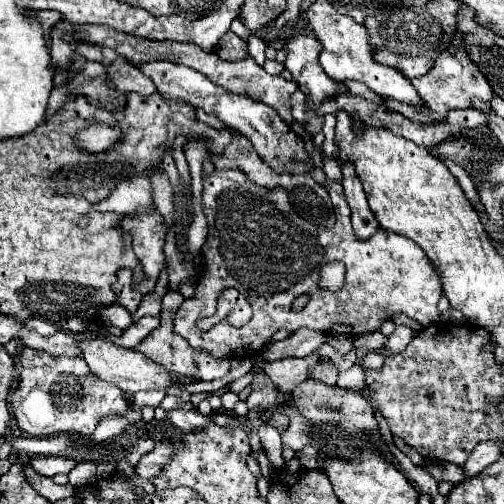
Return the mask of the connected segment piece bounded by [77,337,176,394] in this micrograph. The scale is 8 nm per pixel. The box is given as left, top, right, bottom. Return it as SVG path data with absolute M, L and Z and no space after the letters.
M83 339L77 341L77 347L83 351L83 359L89 365L89 371L93 371L93 375L97 375L99 379L113 383L117 387L121 387L121 391L129 391L136 393L141 390L169 390L176 382L167 375L167 371L153 363L151 359L147 359L145 355L131 351L131 349L123 349L113 345L109 339Z

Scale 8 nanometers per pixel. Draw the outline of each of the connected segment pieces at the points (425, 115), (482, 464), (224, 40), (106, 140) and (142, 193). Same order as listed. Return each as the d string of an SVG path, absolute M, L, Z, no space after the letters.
M457 49L455 55L443 51L441 55L437 55L433 67L423 75L423 77L415 77L411 79L411 85L417 89L423 106L415 108L403 102L394 99L383 99L383 103L387 105L387 109L397 111L411 121L419 121L419 123L439 123L445 119L449 109L463 109L463 107L471 107L469 99L471 97L479 97L483 101L491 101L495 95L491 91L491 85L485 81L483 73L477 69L477 65L469 59L469 55L465 53L465 49Z
M485 441L479 443L473 453L469 455L469 459L463 463L463 473L465 479L471 479L475 475L479 475L487 465L491 465L497 457L501 455L501 441Z
M233 31L225 33L217 45L217 51L215 51L221 59L241 59L247 55L247 43L241 41Z
M95 123L87 129L81 129L75 135L75 145L81 151L89 151L89 153L105 153L109 149L113 149L115 143L119 143L121 139L121 129L113 129L107 127L105 123Z
M137 175L133 179L121 181L115 191L111 191L109 197L95 203L95 211L101 213L119 213L127 217L139 217L143 213L149 213L155 209L153 205L153 193L151 193L151 181L149 175Z

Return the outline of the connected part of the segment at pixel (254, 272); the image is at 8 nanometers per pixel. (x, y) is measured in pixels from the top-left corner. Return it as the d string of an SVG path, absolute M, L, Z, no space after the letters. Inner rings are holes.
M215 169L213 173L203 173L203 215L207 219L207 241L203 245L203 259L205 259L205 273L195 285L195 293L191 299L183 301L175 315L175 331L187 339L187 343L195 351L205 351L215 359L233 359L233 357L249 357L259 353L273 337L275 331L287 329L297 331L301 327L323 331L323 333L337 333L337 335L361 335L377 331L379 325L399 313L409 315L411 319L419 321L423 327L429 323L439 321L437 301L441 297L441 283L439 275L435 275L427 255L417 247L411 239L387 233L383 229L377 229L375 235L369 239L359 239L353 233L351 219L349 219L349 205L345 203L341 181L325 179L323 187L329 191L333 199L333 211L335 211L335 227L333 229L321 229L321 227L307 227L307 221L297 215L293 205L289 203L289 197L283 189L265 189L249 181L249 177L239 169ZM341 261L345 265L345 285L337 293L329 293L317 285L319 271L325 263ZM225 287L235 287L253 307L253 319L243 327L233 327L227 321L221 321L209 331L199 331L195 327L195 321L201 317L215 315L217 297ZM309 293L311 301L301 313L291 313L291 303L295 297Z

